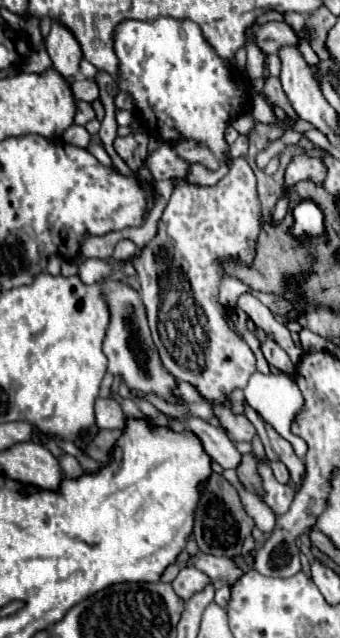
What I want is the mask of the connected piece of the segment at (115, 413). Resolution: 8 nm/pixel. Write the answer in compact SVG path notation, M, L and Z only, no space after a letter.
M114 399L96 401L96 425L100 429L124 429L130 417L124 413L122 405Z

